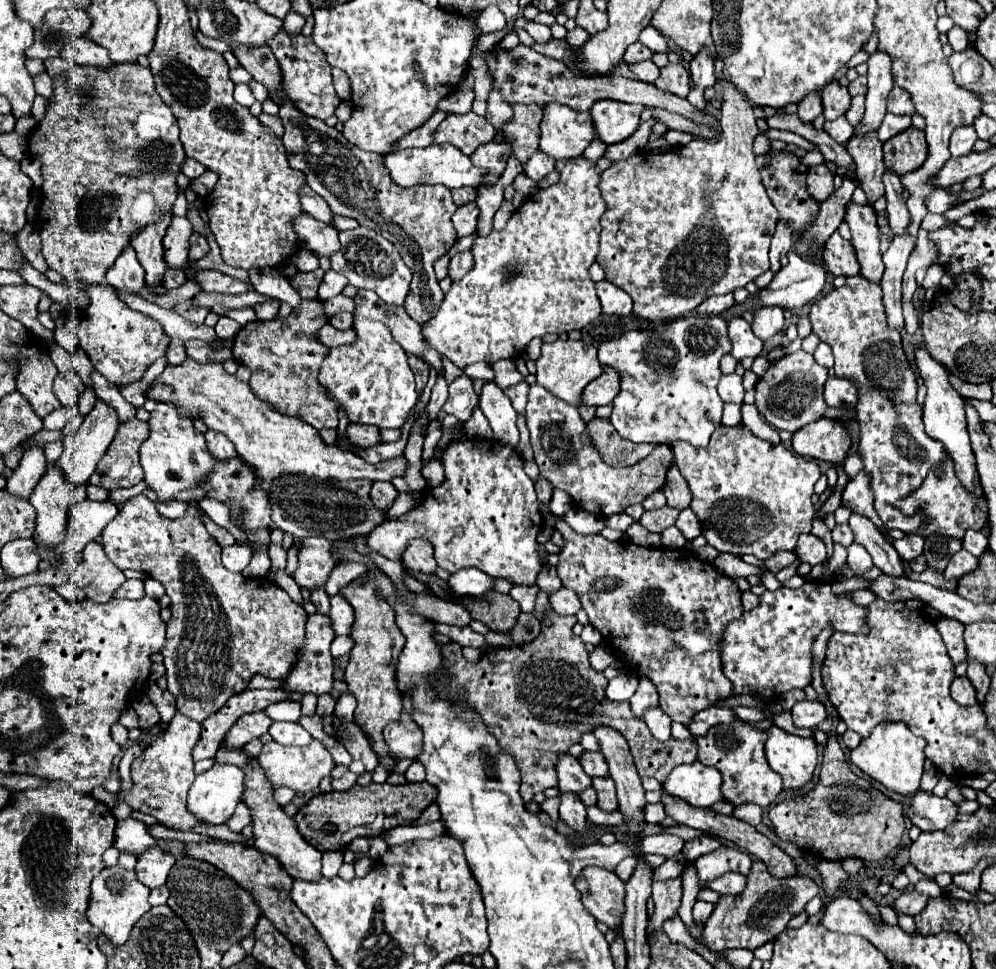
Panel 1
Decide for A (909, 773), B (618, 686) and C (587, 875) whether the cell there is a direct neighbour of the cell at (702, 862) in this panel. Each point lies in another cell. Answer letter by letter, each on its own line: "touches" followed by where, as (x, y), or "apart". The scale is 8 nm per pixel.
A: apart
B: apart
C: apart

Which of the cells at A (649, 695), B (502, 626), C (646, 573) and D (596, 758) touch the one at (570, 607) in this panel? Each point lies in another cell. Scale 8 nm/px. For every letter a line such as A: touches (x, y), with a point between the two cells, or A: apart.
A: apart
B: apart
C: touches (575, 594)
D: apart

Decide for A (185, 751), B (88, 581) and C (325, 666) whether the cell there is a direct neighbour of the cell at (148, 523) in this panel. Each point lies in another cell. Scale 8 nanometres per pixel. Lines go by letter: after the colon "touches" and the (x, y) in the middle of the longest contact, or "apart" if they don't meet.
A: touches (188, 717)
B: touches (108, 558)
C: touches (300, 648)

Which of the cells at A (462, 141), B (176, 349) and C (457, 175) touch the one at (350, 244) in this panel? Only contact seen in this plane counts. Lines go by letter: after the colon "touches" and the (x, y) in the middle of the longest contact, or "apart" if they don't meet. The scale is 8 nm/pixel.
A: apart
B: apart
C: apart

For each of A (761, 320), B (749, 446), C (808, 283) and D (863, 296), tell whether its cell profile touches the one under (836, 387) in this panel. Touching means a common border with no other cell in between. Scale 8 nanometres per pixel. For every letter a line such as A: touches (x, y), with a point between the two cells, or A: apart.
A: apart
B: apart
C: apart
D: touches (853, 384)

